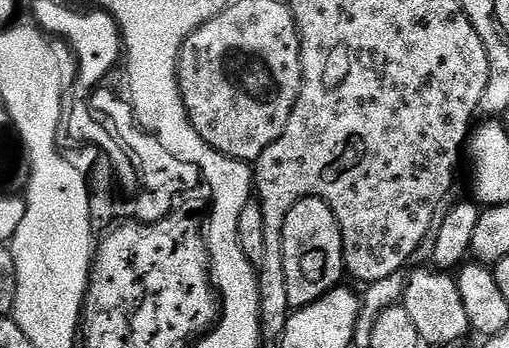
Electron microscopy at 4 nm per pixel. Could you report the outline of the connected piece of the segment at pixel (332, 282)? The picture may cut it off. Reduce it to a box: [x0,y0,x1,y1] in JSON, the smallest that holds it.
[281,198,347,307]

